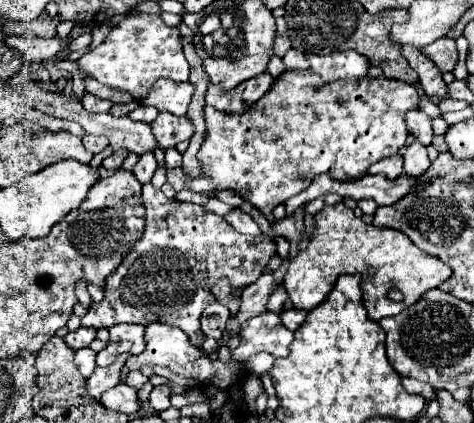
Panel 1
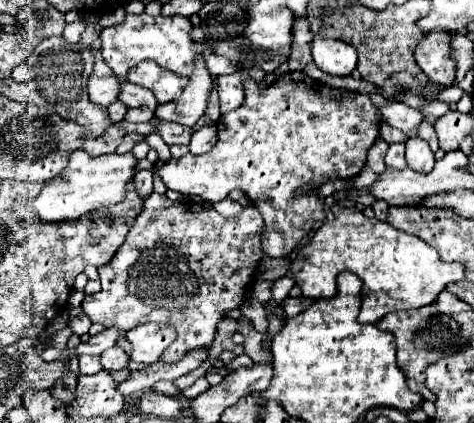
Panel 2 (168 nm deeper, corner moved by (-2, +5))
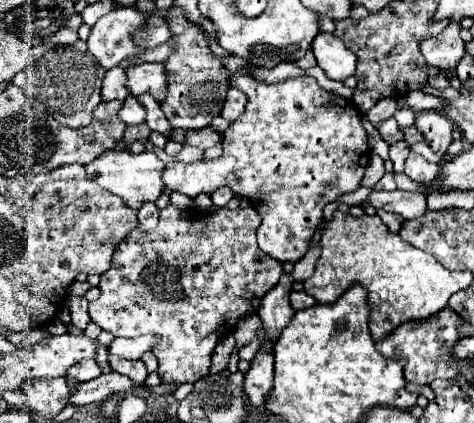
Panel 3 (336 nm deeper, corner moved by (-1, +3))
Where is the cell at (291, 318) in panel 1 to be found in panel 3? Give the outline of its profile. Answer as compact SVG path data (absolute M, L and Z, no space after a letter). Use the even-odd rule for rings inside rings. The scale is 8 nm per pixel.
M292 291L292 293L290 293L290 305L292 305L294 311L298 311L298 309L306 309L306 307L312 307L314 303L316 303L316 301L314 301L310 295L306 295L304 291L300 291L300 293Z

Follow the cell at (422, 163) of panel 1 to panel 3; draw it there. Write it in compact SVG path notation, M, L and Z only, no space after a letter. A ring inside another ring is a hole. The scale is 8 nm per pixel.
M410 153L410 157L406 159L406 169L404 173L418 183L428 183L432 179L436 179L438 173L438 165L426 161L420 153Z

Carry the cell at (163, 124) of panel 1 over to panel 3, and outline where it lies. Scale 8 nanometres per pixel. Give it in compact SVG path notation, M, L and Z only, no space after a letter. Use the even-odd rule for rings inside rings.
M170 9L166 13L166 19L176 41L176 51L164 63L168 77L168 97L160 103L162 111L172 127L184 131L208 127L210 121L222 111L224 97L228 91L228 73L222 67L220 59L208 49L208 41L200 27L190 23L180 9Z

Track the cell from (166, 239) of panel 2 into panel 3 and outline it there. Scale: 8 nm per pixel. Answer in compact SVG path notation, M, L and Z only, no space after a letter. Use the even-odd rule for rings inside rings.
M168 203L160 211L160 223L150 229L150 233L142 233L142 229L136 227L114 251L112 267L100 275L100 297L88 307L92 323L114 337L158 333L162 341L152 353L158 359L158 375L162 383L200 381L208 375L210 357L218 339L232 333L238 319L256 313L266 291L270 291L282 275L282 263L262 253L256 245L258 225L260 215L252 207L234 211L224 207L206 213L198 209L182 211Z

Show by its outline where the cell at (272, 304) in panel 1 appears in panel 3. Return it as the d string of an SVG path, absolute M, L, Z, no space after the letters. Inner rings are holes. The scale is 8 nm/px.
M314 245L298 263L294 263L294 271L290 273L294 281L306 281L312 273L314 273L314 265L316 265L316 259L320 255L320 249L318 245Z

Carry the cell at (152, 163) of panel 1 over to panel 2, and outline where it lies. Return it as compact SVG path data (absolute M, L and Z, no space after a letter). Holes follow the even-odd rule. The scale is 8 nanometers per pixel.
M139 171L135 175L135 191L141 199L147 199L153 191L153 177L151 177L151 171Z

